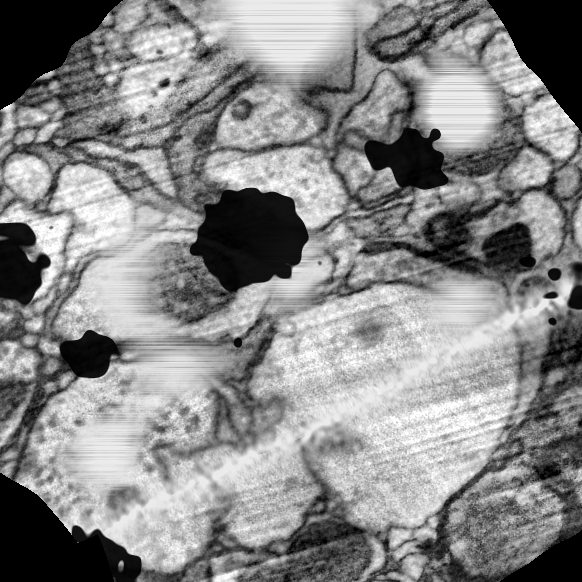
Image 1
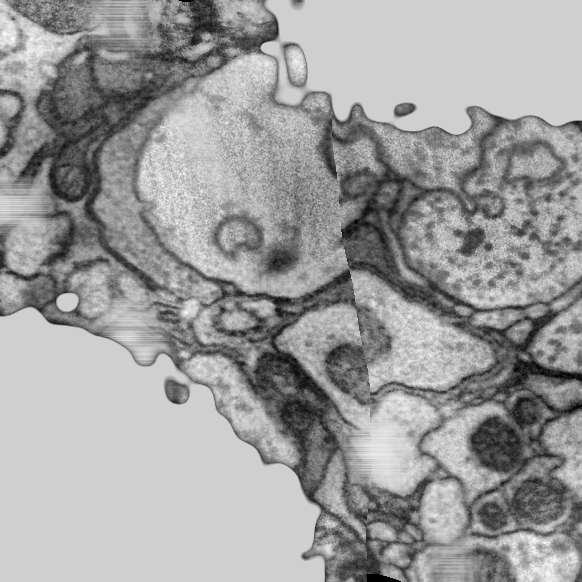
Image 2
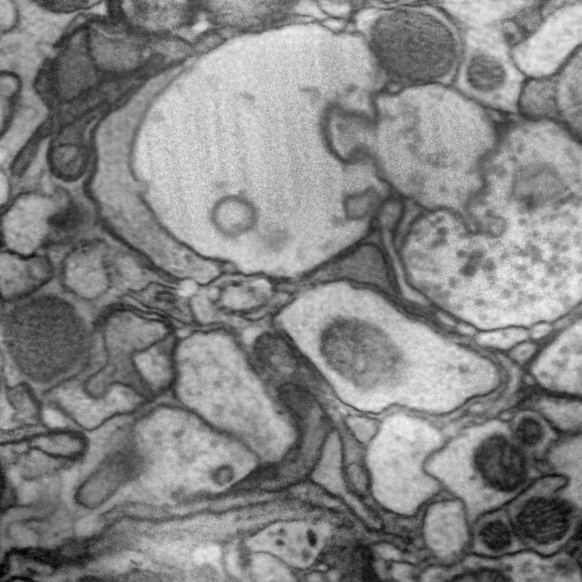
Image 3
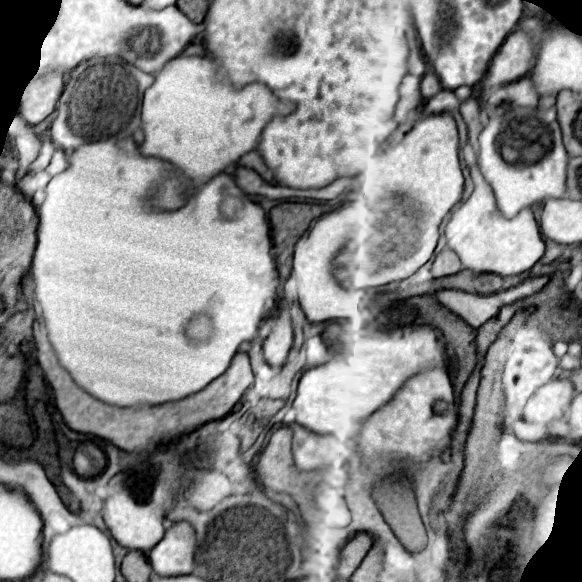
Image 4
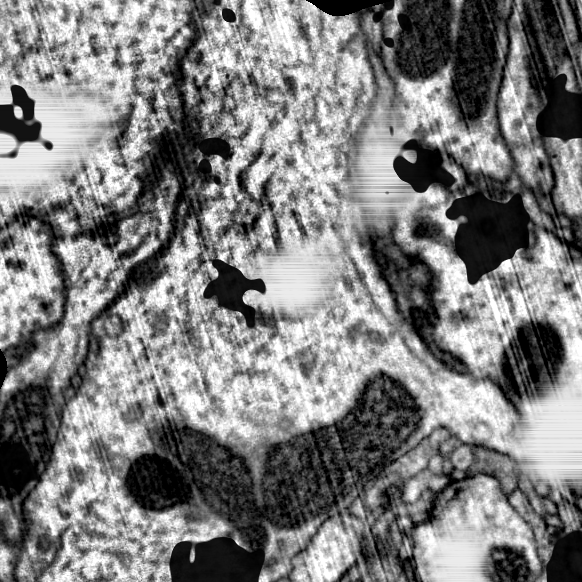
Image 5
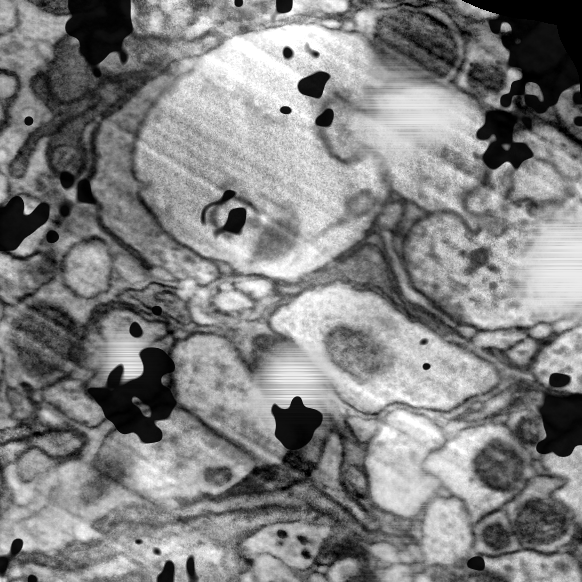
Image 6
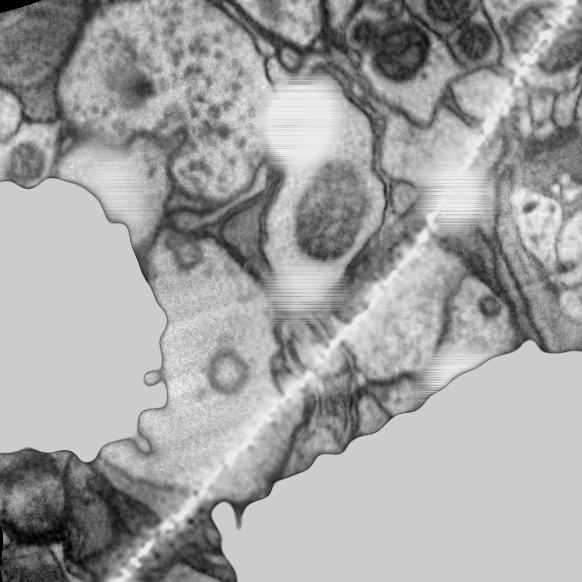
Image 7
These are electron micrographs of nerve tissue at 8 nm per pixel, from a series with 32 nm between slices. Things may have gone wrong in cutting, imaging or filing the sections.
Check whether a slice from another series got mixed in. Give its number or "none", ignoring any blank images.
5

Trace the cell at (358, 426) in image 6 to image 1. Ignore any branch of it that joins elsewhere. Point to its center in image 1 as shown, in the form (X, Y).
(147, 216)

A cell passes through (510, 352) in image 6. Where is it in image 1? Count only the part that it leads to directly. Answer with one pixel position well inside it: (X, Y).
(52, 366)

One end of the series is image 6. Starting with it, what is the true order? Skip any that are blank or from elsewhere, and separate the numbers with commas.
6, 2, 3, 7, 4, 1

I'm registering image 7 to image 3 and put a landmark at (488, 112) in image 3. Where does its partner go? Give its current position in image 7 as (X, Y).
(65, 149)

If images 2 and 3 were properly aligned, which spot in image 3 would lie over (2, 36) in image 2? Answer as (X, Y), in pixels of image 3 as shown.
(0, 16)

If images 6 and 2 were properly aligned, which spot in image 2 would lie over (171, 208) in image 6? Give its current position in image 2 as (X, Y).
(174, 228)

